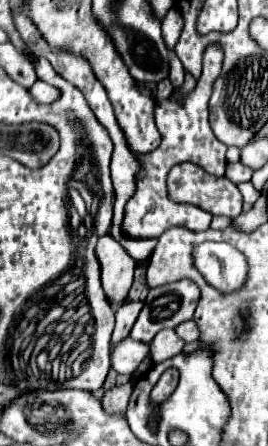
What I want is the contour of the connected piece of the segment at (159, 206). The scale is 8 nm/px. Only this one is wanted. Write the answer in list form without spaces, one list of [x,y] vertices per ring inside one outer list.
[[[209,45],[203,57],[202,74],[193,93],[183,97],[181,101],[169,97],[165,101],[157,101],[155,105],[155,121],[157,129],[161,133],[161,145],[147,153],[137,155],[139,163],[143,165],[143,173],[137,179],[137,191],[129,199],[125,207],[125,219],[123,229],[129,237],[159,237],[165,229],[170,227],[187,227],[191,231],[205,231],[211,223],[211,213],[189,205],[189,203],[175,203],[167,195],[167,175],[173,165],[191,161],[199,167],[203,167],[209,175],[223,177],[225,175],[225,151],[227,145],[217,141],[217,137],[211,131],[209,125],[209,97],[211,97],[211,83],[217,79],[223,63],[223,51],[217,45]]]

